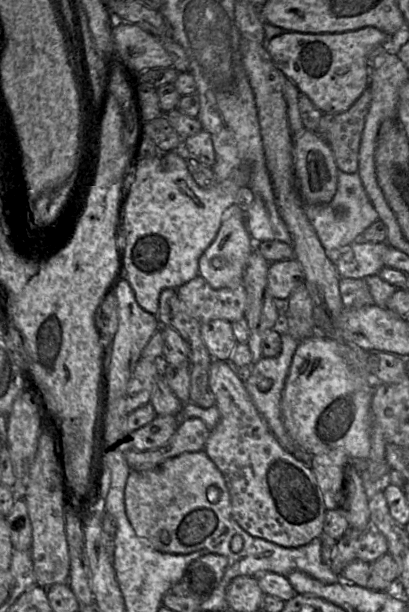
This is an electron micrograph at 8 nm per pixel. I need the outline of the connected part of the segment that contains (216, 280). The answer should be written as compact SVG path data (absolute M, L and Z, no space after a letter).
M243 212L231 214L222 222L215 239L200 257L199 275L214 289L243 284L245 266L254 250L254 243L247 229L245 214Z

